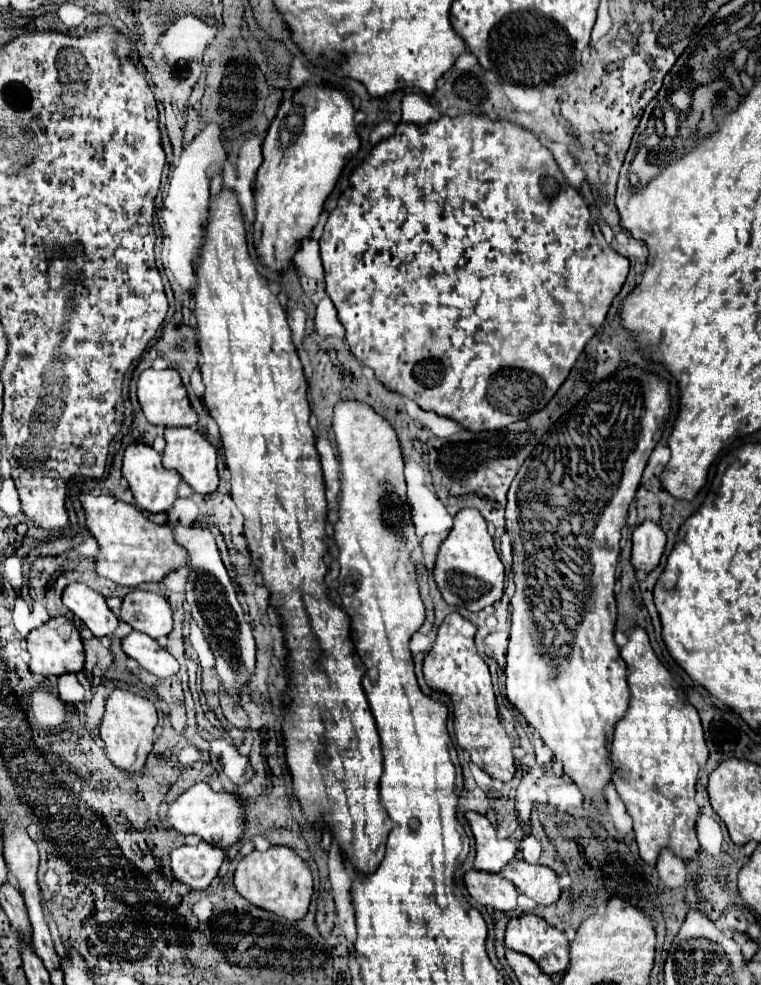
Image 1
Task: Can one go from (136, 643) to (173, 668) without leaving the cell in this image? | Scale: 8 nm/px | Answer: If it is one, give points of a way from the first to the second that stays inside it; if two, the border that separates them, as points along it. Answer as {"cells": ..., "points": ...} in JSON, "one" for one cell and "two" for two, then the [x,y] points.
{"cells":"one","points":[[149,662],[161,667]]}

